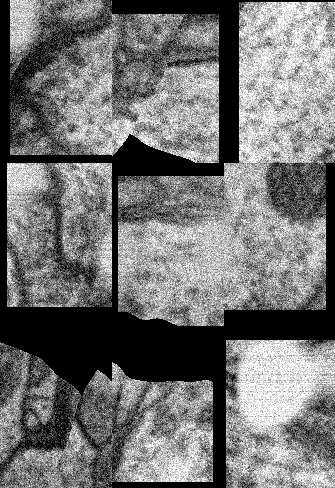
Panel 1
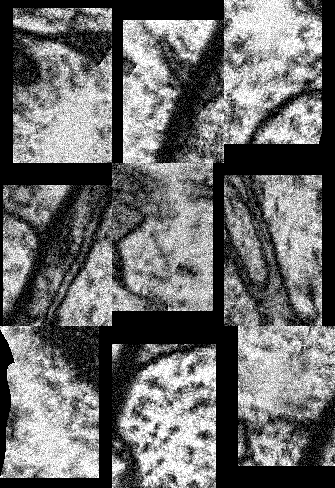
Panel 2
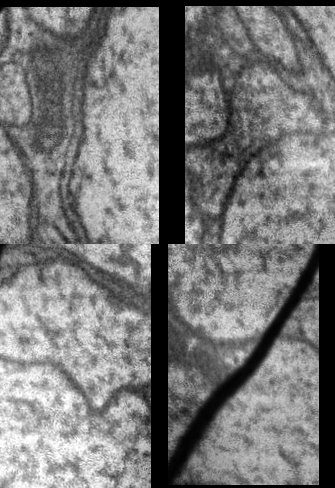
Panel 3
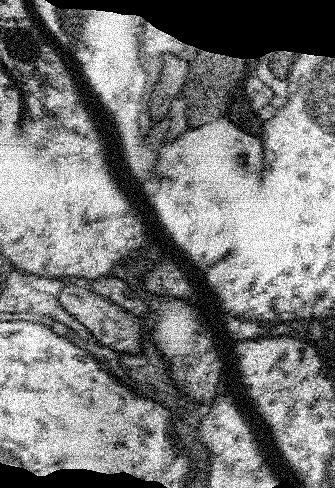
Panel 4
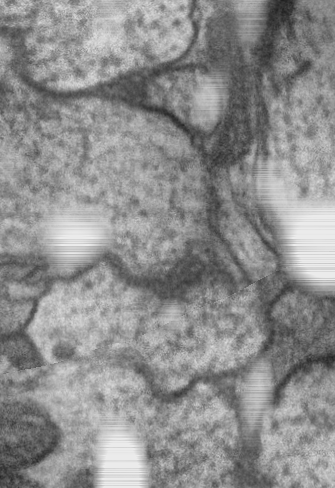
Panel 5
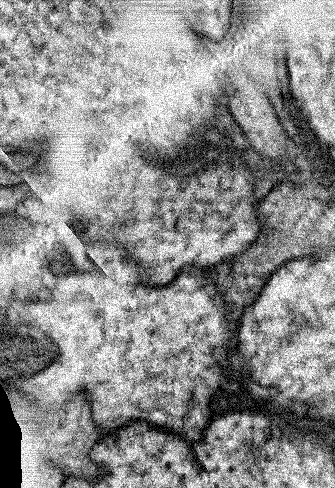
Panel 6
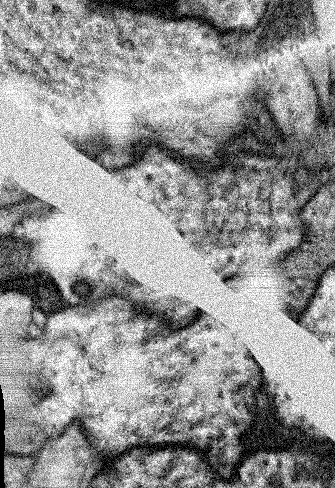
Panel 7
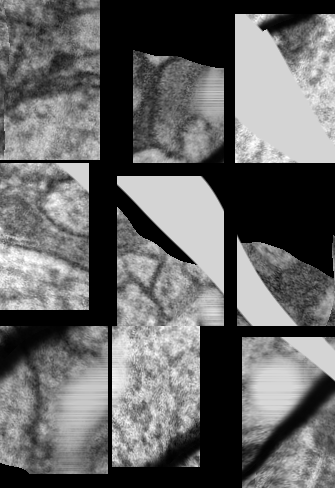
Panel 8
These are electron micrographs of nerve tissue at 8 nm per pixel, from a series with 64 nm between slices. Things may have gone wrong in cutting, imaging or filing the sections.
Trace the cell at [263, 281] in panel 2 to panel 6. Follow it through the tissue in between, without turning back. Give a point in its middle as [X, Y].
[251, 108]

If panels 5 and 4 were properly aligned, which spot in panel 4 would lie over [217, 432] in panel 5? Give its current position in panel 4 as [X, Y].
[259, 298]

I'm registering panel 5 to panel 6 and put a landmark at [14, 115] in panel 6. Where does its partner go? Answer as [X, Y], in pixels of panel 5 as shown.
[10, 224]

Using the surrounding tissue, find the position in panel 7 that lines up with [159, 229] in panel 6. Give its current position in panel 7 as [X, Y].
[202, 242]

